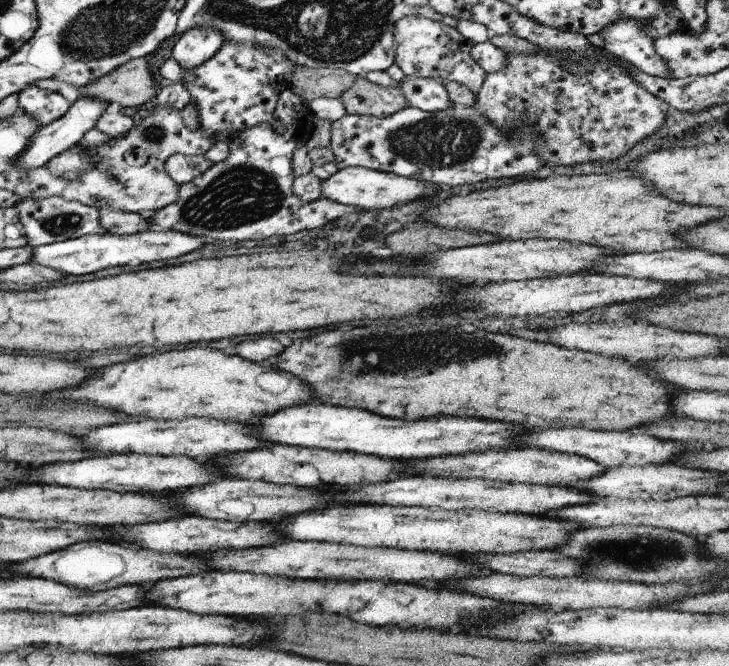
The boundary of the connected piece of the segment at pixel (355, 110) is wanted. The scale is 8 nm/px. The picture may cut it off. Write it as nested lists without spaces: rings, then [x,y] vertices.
[[[356,77],[354,84],[339,99],[346,113],[376,118],[384,118],[410,107],[400,87],[380,86],[366,77]]]

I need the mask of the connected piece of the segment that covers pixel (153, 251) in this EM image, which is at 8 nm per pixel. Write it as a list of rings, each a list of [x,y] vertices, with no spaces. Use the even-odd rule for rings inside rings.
[[[151,228],[132,236],[118,236],[104,232],[99,235],[81,236],[59,243],[34,247],[32,260],[29,262],[36,262],[40,266],[59,270],[67,276],[84,276],[84,274],[90,274],[90,272],[96,272],[96,270],[110,266],[138,266],[138,264],[146,262],[150,264],[154,261],[174,260],[202,248],[207,242],[208,240],[204,237],[174,230],[154,231]]]

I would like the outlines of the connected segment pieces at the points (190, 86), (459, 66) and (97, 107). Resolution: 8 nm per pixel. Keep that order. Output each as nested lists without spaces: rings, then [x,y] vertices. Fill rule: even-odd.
[[[225,40],[220,50],[198,68],[184,70],[178,60],[171,57],[155,72],[168,82],[180,82],[190,92],[191,103],[198,108],[196,114],[202,136],[224,134],[234,140],[246,128],[272,122],[272,113],[280,98],[278,94],[288,88],[296,65],[272,46],[248,46]]]
[[[408,15],[394,24],[395,63],[410,78],[433,78],[456,81],[467,86],[474,94],[480,92],[487,72],[472,58],[471,43],[458,32],[457,28],[446,26],[429,17]]]
[[[88,96],[79,97],[71,104],[68,112],[62,118],[48,124],[48,126],[42,126],[37,132],[34,132],[34,136],[30,138],[28,148],[22,152],[22,156],[18,154],[18,160],[16,160],[18,170],[32,170],[33,168],[43,167],[56,154],[60,154],[68,148],[79,146],[84,134],[90,132],[96,126],[100,115],[106,112],[107,107],[108,102],[100,102],[100,100],[88,98]]]

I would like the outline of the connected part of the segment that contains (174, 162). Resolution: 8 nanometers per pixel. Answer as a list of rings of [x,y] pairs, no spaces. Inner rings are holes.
[[[173,154],[165,162],[165,171],[178,185],[190,182],[193,178],[204,174],[212,166],[210,160],[202,155]]]

